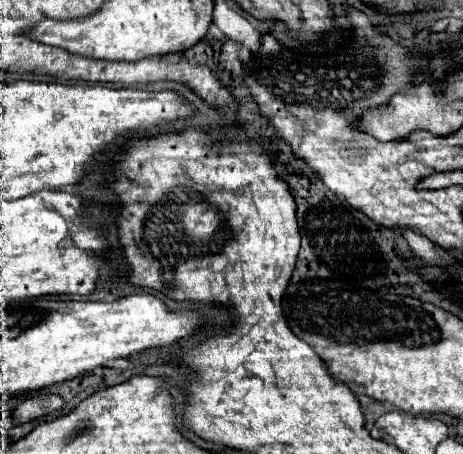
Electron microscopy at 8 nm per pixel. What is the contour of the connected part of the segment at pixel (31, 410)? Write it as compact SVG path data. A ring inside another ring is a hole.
M37 394L37 396L31 396L31 398L27 398L25 402L21 402L21 404L17 406L17 410L11 414L11 418L13 418L15 422L29 422L29 420L35 420L35 418L47 414L47 412L55 412L55 410L59 410L61 406L63 406L61 396L51 394L51 396L49 396L49 402L45 402L43 394Z

